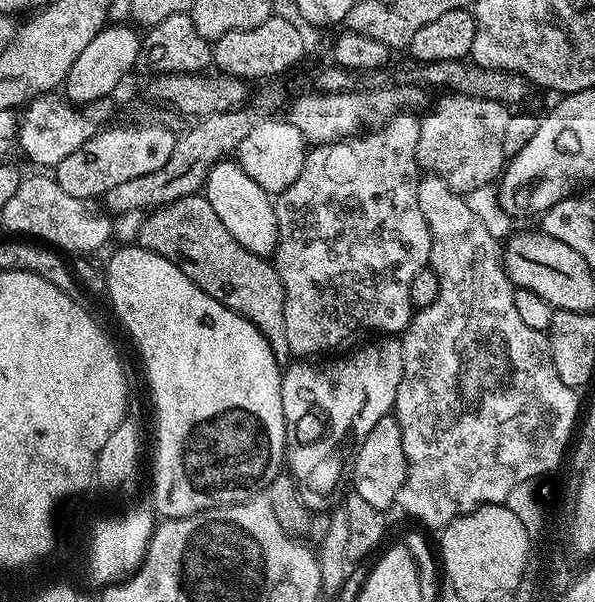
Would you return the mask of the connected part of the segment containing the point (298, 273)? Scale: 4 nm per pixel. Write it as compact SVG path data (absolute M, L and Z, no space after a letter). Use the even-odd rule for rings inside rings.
M399 113L361 137L311 146L300 177L274 199L278 250L272 262L284 285L284 337L291 356L325 356L330 353L325 351L340 346L357 331L398 337L410 324L412 277L429 264L432 249L428 221L420 213L418 200L416 141L420 137L420 119L414 115Z

